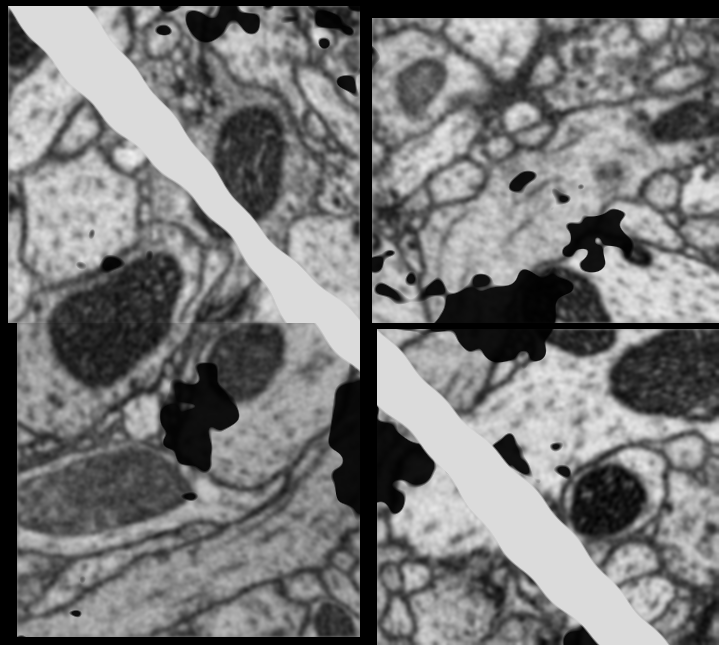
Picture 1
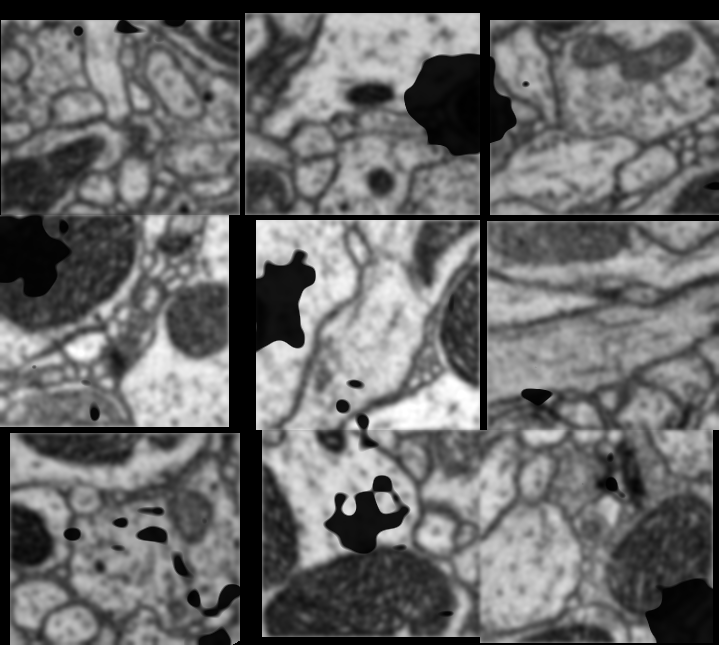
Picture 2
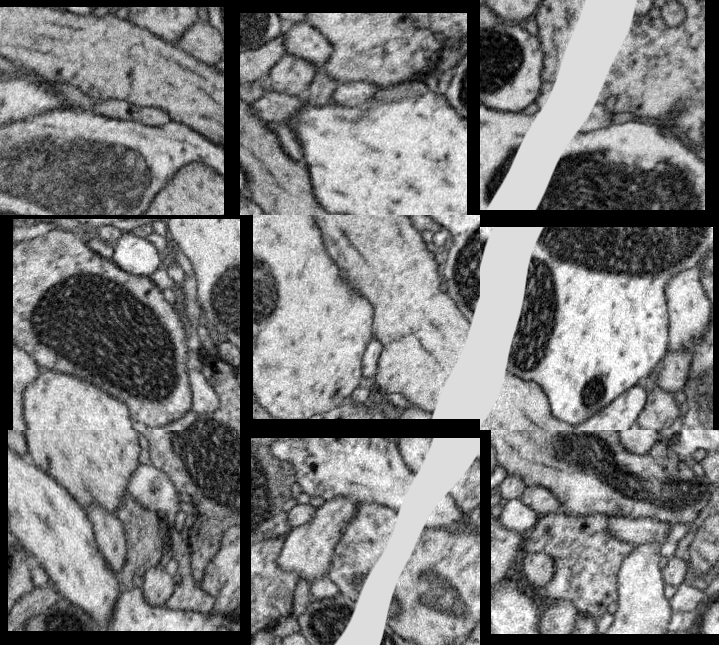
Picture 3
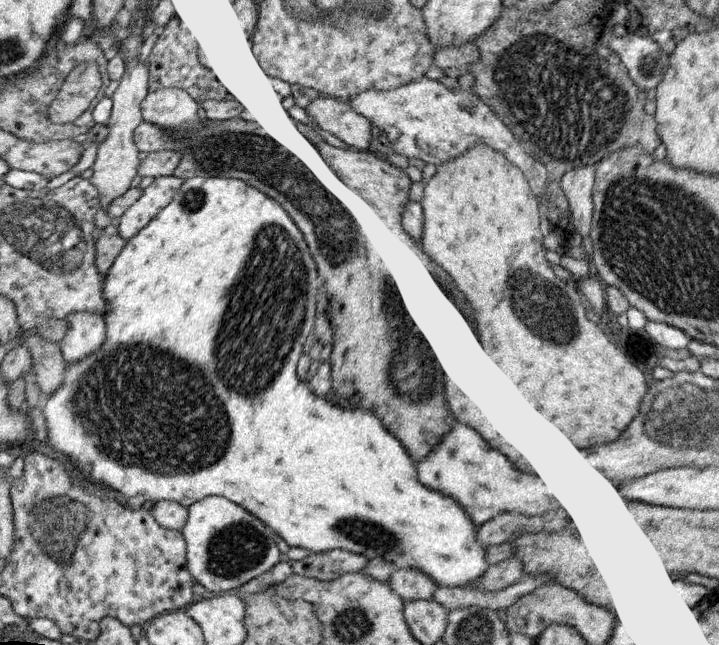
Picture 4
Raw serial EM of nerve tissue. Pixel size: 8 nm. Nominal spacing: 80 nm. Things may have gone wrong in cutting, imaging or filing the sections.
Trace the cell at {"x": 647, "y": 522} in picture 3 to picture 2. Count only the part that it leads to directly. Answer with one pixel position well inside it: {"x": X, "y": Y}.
{"x": 77, "y": 108}

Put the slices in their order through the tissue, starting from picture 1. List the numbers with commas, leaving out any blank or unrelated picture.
1, 3, 2, 4

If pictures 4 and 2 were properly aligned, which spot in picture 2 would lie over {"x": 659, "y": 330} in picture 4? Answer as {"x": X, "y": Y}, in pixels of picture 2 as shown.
{"x": 85, "y": 337}

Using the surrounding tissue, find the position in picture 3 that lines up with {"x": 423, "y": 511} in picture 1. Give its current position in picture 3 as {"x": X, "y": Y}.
{"x": 349, "y": 151}

